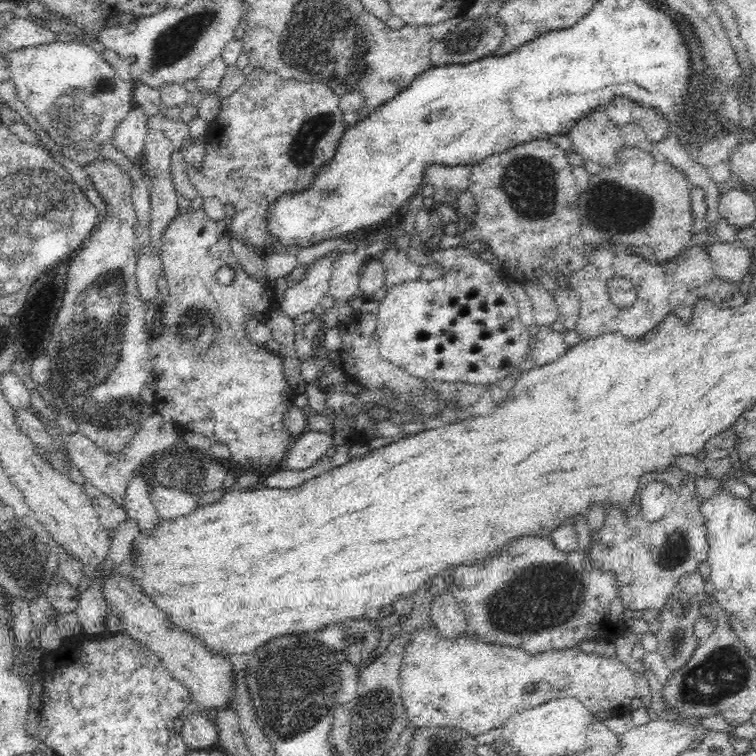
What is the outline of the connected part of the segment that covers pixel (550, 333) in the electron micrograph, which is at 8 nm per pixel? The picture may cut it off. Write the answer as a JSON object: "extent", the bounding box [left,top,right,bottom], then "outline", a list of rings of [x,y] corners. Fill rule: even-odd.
{"extent":[529,327,568,366],"outline":[[[538,327],[538,331],[531,341],[529,358],[540,366],[558,360],[568,349],[564,333],[554,331],[552,327]]]}

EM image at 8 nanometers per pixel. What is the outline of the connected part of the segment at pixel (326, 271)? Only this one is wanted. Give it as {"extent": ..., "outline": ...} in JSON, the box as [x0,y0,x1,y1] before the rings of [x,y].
{"extent":[278,258,338,319],"outline":[[[320,258],[314,264],[306,266],[306,274],[302,280],[290,284],[278,304],[286,319],[296,318],[298,314],[304,314],[316,308],[329,291],[329,278],[336,262],[338,260]]]}

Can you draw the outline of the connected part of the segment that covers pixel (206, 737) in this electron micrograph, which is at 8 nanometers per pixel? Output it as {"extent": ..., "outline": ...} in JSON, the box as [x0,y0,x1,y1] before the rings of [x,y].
{"extent":[181,709,217,751],"outline":[[[202,709],[186,715],[181,731],[182,739],[191,751],[205,750],[217,743],[216,725],[206,718]]]}

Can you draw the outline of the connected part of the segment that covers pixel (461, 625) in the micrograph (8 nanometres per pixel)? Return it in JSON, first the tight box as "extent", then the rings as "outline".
{"extent":[430,592,468,640],"outline":[[[450,592],[434,600],[430,616],[441,638],[456,640],[468,632],[465,613]]]}

